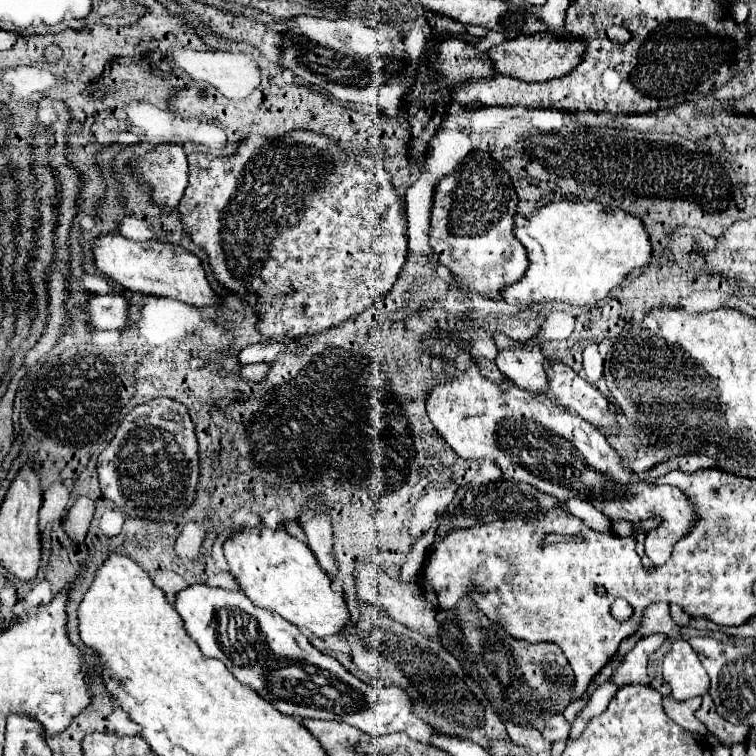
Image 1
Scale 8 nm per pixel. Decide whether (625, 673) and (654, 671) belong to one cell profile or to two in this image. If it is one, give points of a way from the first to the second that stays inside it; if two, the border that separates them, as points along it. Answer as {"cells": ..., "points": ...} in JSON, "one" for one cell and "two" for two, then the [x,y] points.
{"cells":"two","points":[[649,685],[650,679],[647,673],[649,657],[656,650],[659,650],[668,639]]}

